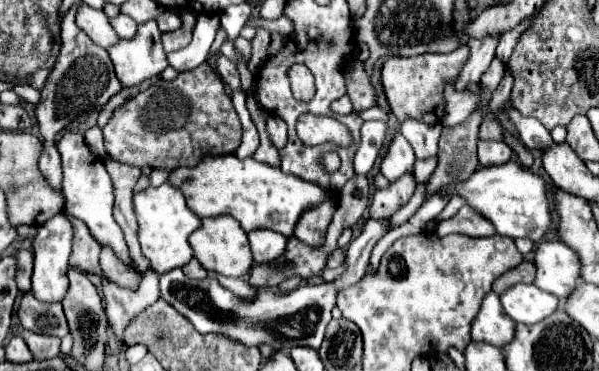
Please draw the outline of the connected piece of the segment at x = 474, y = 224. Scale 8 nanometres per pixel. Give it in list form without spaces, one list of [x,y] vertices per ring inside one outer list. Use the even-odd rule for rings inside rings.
[[[464,205],[454,217],[440,221],[440,225],[436,225],[438,237],[446,237],[450,233],[460,233],[468,237],[490,237],[494,235],[494,227],[490,225],[490,221],[486,221],[484,217],[474,213],[468,205]]]

